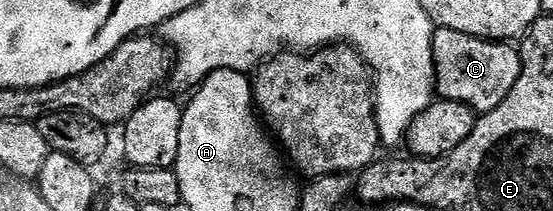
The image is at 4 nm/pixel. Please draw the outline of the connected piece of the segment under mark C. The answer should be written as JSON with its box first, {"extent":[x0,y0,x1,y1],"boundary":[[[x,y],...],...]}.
{"extent":[432,28,520,114],"boundary":[[[449,28],[432,33],[434,88],[445,101],[465,104],[477,114],[493,112],[510,94],[520,76],[520,53],[511,43],[480,40]]]}

